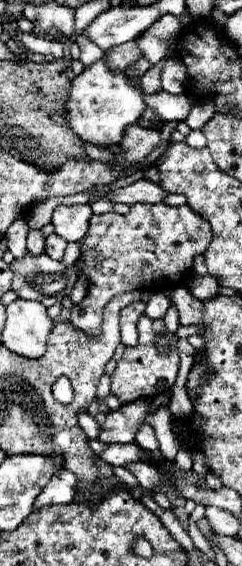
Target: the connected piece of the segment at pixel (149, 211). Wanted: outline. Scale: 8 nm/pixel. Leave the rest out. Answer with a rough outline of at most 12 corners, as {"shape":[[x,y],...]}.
{"shape":[[185,206],[91,218],[71,322],[95,336],[121,292],[175,286],[211,242]]}

